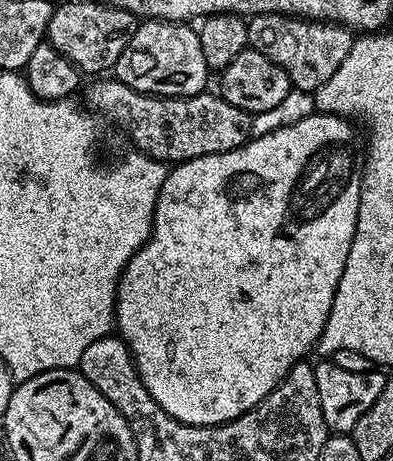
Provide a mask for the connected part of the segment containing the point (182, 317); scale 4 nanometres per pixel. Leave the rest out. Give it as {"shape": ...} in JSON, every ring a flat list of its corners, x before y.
{"shape":[[316,112,311,116,302,118,302,122,294,122,290,126,282,126,270,134,255,137,240,148,235,148,229,152,219,152,218,154,206,154,193,160,181,160,175,166,169,167,166,182,162,182,162,190,158,194,152,233,149,234,144,245,130,258,130,262,124,267,124,272,116,284,114,328,120,339,128,343,128,349,132,352,138,374,142,378,146,390,150,390,150,398,154,398,154,402,158,402,158,406,162,406,162,410,166,410,166,414,170,414,178,422,193,424,201,428,202,426,225,424,242,414,246,414,251,408,258,406,258,402,262,402,262,398,266,398,266,394,270,394,270,390,274,390,278,386,278,382,282,382,285,374,295,364,301,363,307,357,304,355,307,352,311,353,315,349,316,343,320,341,322,330,330,318,330,306,334,302,334,294,338,290,342,270,346,270,346,257,350,255,350,242,354,242,354,230,358,222,358,202,360,201,360,182,362,179,362,136,361,133,359,136,352,128,355,128,353,121,343,116,333,116,331,112]]}

